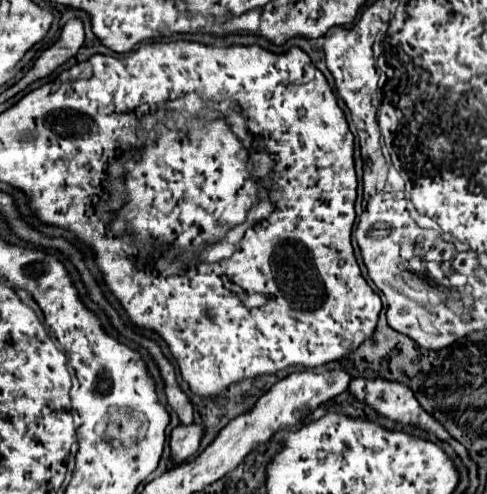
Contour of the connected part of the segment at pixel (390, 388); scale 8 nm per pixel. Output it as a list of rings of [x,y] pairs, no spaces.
[[[359,377],[359,379],[353,379],[353,383],[349,385],[349,391],[351,391],[359,401],[367,403],[369,407],[373,407],[375,411],[383,413],[383,415],[385,415],[387,419],[391,419],[391,421],[405,423],[405,425],[411,423],[411,425],[417,425],[417,427],[421,427],[421,429],[425,429],[425,431],[431,431],[431,433],[435,433],[441,441],[447,441],[451,447],[457,443],[457,441],[445,431],[445,427],[441,427],[441,423],[437,423],[437,419],[433,419],[433,417],[417,403],[413,391],[411,391],[407,385],[403,385],[403,383],[387,381],[387,379],[381,379],[381,377],[377,377],[377,379],[363,379],[363,377]]]

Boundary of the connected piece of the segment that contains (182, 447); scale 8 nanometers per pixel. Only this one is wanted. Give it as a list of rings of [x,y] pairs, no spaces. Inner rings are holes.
[[[201,423],[177,425],[177,427],[171,431],[171,439],[169,439],[173,461],[181,463],[181,461],[185,461],[187,457],[191,457],[191,455],[199,449],[199,443],[201,443],[203,433],[205,433],[205,427],[203,427]]]

